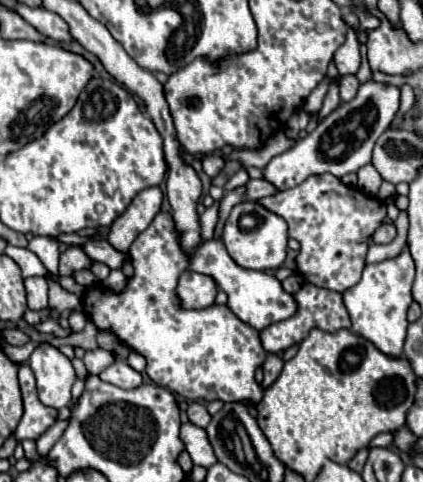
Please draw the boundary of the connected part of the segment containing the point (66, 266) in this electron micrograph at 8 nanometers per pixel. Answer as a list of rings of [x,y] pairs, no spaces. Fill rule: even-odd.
[[[70,246],[66,252],[60,254],[60,274],[62,276],[72,276],[76,270],[90,268],[90,264],[92,260],[78,246]]]

